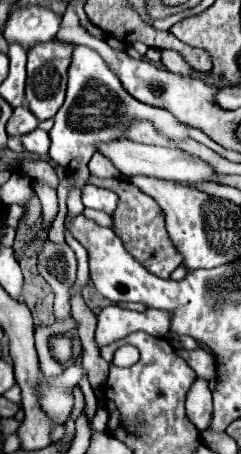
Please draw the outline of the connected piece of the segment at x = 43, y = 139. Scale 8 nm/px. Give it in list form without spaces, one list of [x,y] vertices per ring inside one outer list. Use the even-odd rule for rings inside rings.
[[[36,128],[34,132],[20,136],[20,142],[22,142],[22,146],[24,146],[26,152],[38,154],[38,156],[48,156],[48,148],[50,148],[50,136],[48,136],[48,132]]]

